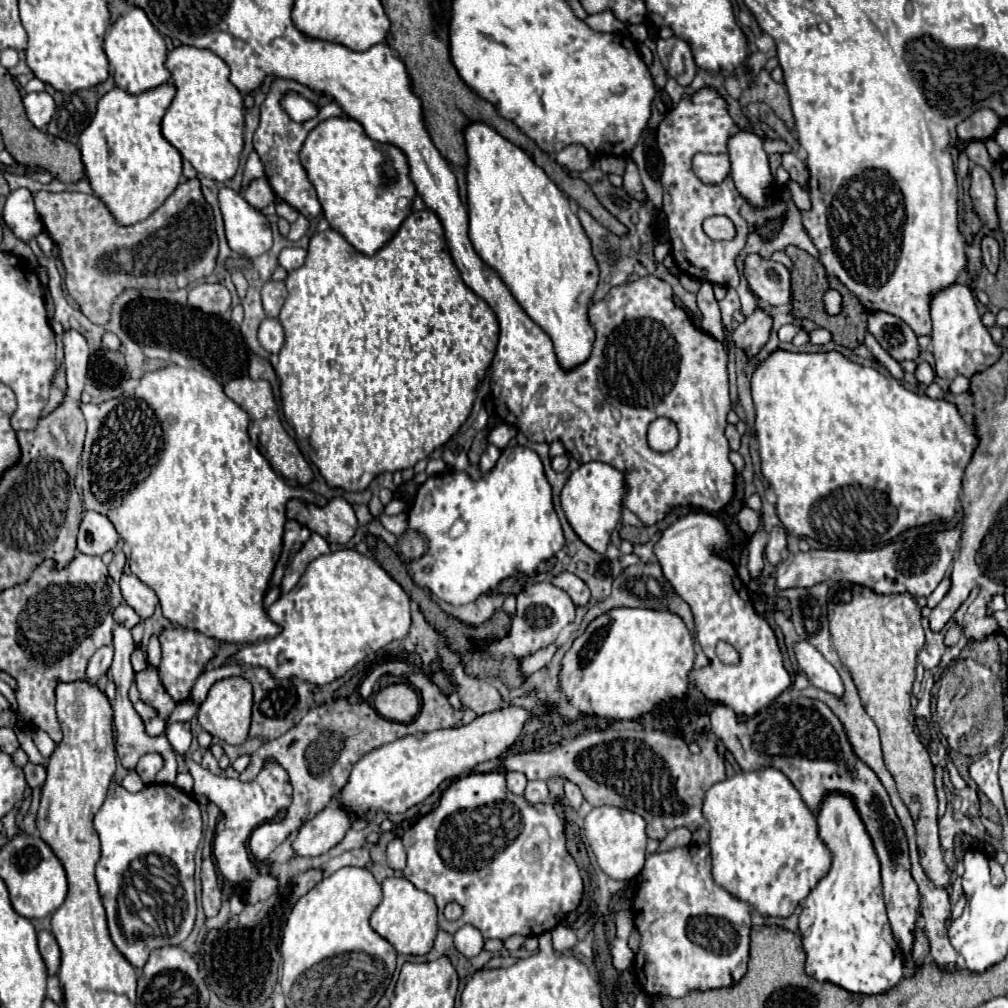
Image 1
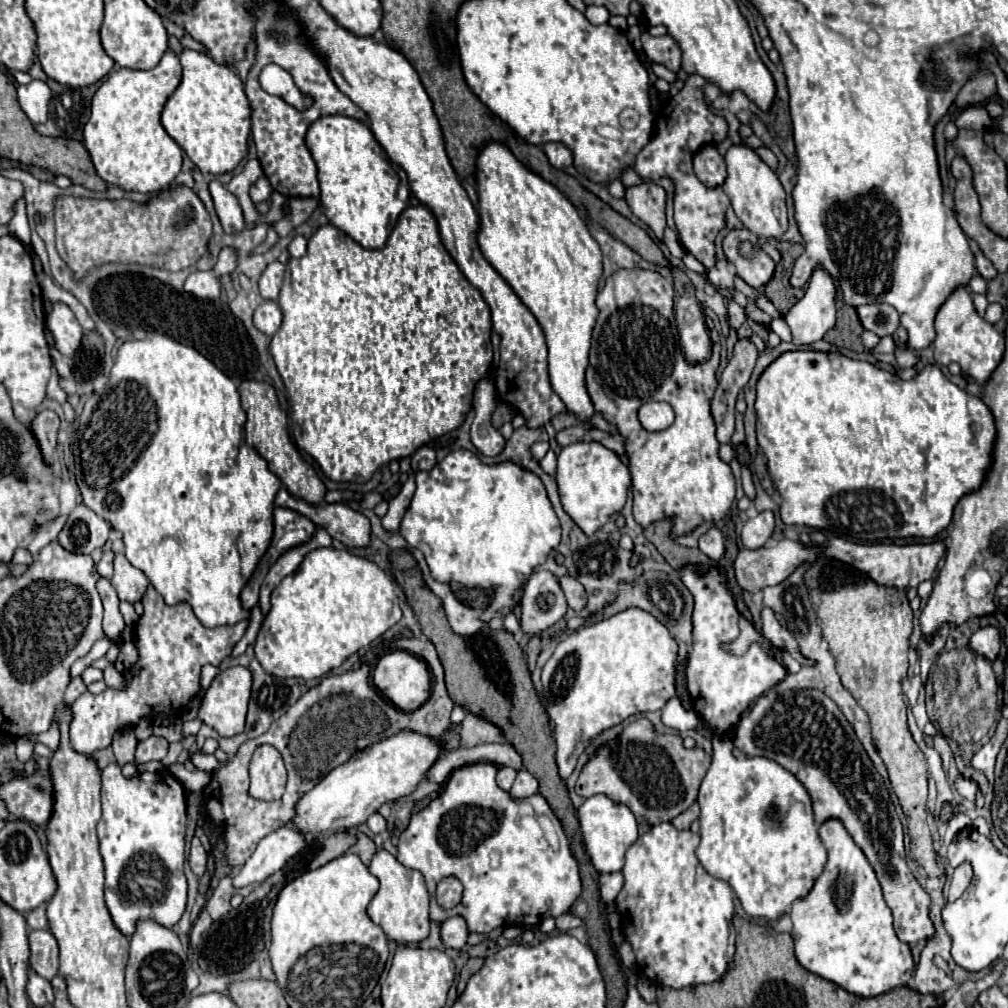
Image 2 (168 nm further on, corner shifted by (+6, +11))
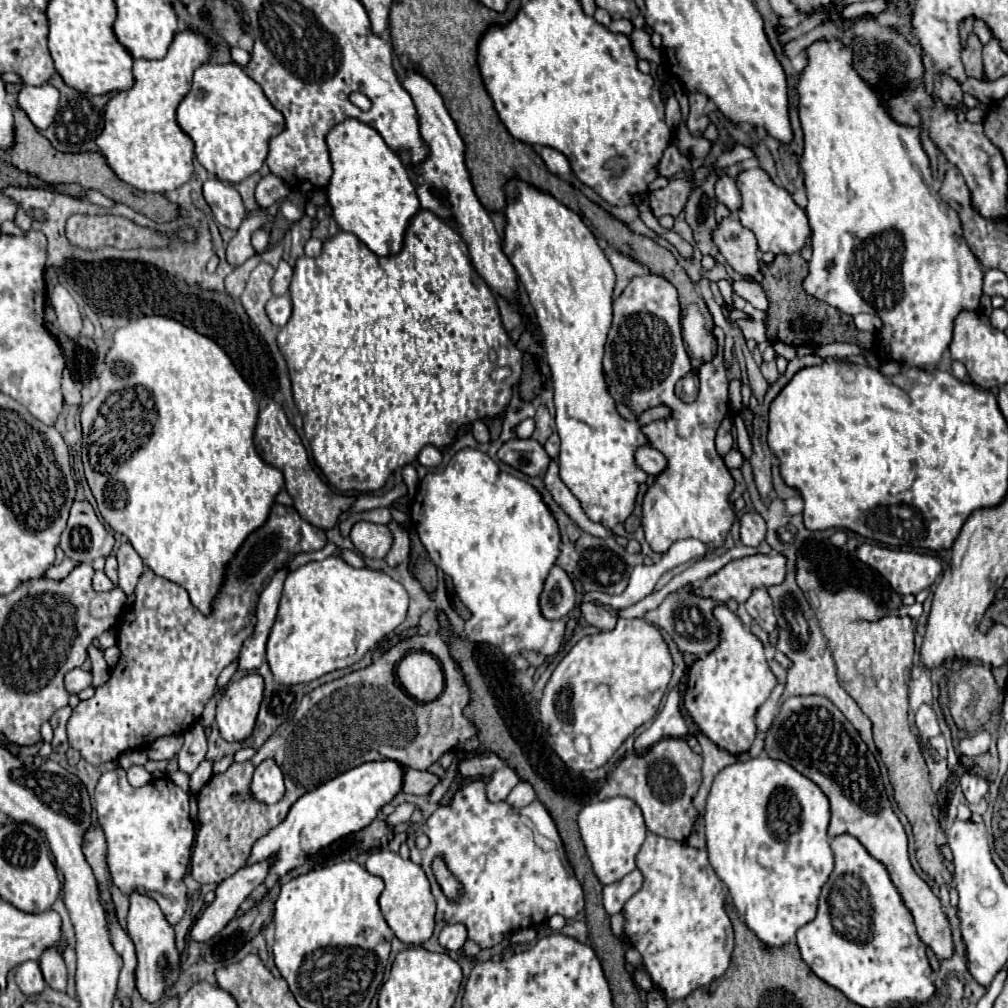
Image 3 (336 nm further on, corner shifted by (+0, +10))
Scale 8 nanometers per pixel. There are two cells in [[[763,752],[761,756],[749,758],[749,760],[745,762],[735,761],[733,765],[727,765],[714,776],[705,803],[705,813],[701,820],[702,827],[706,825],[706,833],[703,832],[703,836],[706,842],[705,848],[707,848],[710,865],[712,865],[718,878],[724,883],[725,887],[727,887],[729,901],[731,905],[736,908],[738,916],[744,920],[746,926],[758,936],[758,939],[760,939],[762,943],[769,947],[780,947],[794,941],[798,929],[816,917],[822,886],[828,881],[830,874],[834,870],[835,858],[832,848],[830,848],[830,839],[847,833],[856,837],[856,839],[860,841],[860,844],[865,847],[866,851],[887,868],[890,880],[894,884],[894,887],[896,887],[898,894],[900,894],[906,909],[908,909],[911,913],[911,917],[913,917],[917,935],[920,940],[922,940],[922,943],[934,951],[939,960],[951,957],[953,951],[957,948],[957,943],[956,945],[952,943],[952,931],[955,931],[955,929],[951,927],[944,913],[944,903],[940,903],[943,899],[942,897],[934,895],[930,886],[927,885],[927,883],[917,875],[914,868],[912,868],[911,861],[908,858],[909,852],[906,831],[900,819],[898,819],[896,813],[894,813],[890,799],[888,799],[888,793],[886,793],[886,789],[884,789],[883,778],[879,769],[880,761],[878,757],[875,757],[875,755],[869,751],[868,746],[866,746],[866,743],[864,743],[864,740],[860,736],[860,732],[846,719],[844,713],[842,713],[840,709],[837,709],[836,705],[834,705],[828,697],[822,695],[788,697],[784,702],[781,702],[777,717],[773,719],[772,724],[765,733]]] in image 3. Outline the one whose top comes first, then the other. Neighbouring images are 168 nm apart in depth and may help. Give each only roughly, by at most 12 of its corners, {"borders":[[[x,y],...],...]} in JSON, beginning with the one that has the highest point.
{"borders":[[[822,695],[788,697],[767,757],[822,789],[829,838],[883,863],[922,943],[951,957],[943,899],[912,868],[880,761]],[[761,756],[714,776],[710,865],[769,947],[835,864],[822,789]]]}

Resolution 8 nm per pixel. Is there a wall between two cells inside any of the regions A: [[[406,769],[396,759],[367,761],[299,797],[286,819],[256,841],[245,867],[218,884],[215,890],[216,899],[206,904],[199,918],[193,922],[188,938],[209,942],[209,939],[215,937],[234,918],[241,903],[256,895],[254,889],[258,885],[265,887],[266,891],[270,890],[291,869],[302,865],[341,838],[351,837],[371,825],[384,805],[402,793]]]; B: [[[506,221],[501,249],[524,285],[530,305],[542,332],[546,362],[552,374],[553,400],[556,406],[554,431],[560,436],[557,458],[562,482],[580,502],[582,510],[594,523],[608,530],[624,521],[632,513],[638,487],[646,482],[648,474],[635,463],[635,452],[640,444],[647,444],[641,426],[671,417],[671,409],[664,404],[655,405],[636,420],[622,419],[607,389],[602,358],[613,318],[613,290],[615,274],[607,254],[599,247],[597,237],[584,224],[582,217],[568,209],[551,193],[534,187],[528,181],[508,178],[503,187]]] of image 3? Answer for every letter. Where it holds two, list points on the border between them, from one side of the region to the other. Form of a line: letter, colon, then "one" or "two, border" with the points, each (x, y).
A: two, border (247, 864), (262, 860), (270, 855), (275, 857), (275, 862), (265, 877), (264, 886)
B: one

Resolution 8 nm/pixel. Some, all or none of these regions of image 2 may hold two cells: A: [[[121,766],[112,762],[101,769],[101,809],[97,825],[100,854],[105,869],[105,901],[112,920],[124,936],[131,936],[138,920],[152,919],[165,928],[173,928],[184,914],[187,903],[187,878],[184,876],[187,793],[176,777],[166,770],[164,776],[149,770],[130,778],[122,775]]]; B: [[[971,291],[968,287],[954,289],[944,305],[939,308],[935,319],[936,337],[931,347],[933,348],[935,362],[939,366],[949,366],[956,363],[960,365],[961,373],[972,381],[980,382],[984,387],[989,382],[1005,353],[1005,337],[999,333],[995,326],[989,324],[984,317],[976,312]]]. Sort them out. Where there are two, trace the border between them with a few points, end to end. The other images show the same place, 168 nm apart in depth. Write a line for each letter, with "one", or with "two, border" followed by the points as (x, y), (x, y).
A: one
B: one

